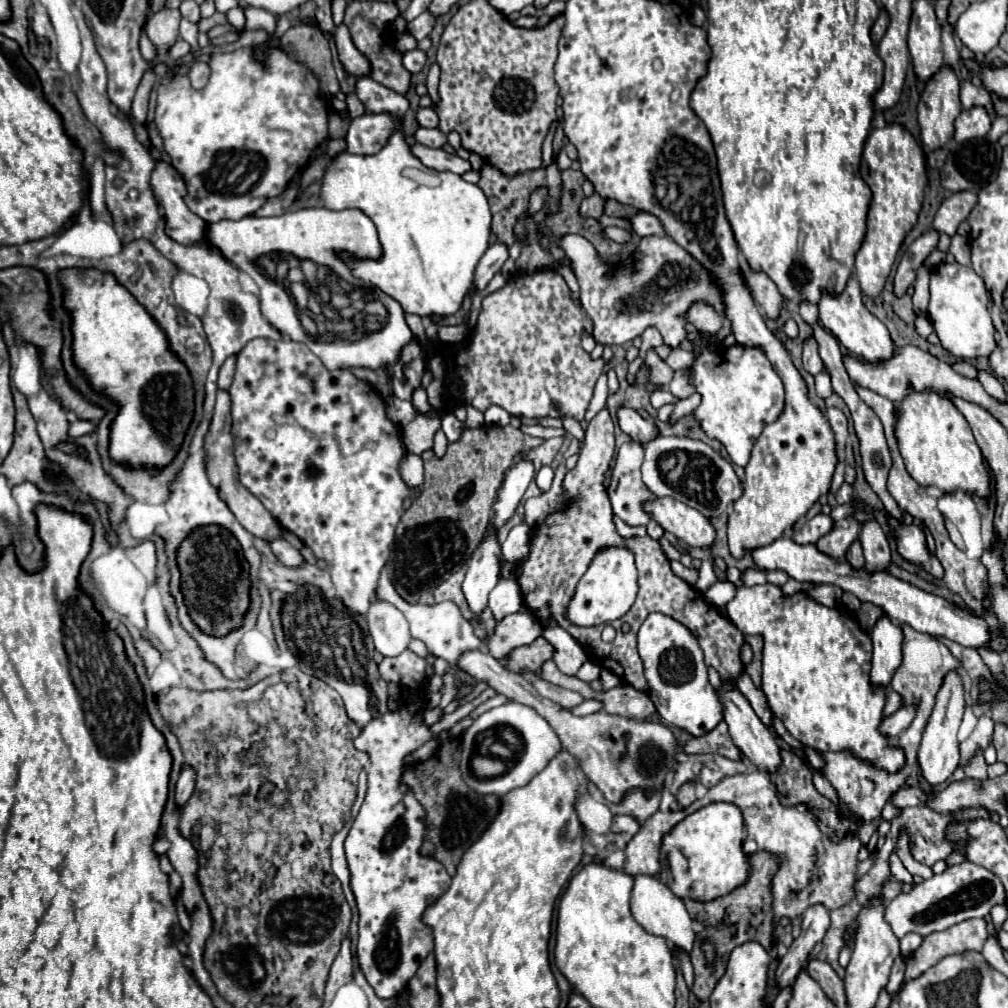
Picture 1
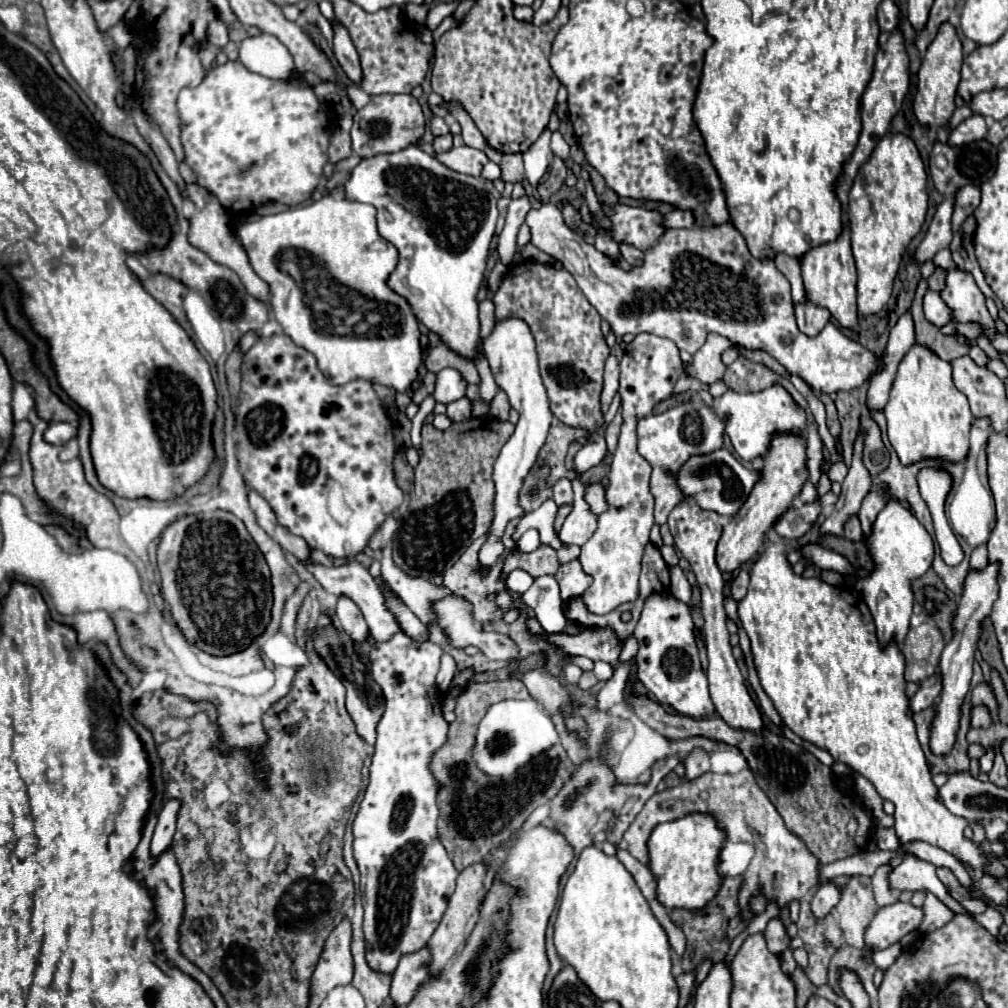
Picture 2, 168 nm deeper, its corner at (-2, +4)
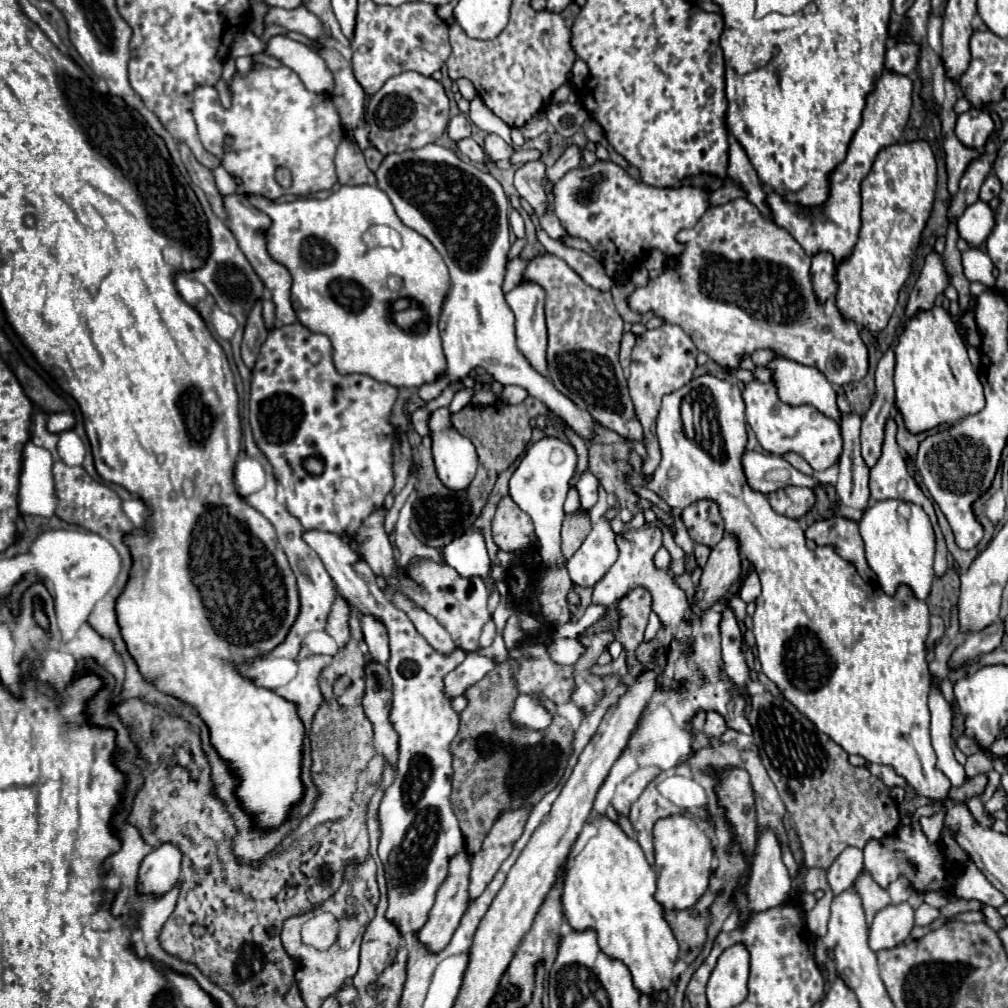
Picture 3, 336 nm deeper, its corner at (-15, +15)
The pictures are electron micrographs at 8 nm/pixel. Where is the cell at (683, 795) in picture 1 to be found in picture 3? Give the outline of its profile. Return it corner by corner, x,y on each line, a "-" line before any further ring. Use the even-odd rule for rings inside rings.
708,711
706,715
706,723
704,723
704,733
710,737
720,739
720,735
726,731
726,721
724,717
720,717
720,713
716,711

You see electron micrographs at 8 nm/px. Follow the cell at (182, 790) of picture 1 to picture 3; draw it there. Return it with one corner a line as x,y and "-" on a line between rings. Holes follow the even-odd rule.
164,843
148,853
138,869
136,891
140,895
160,897
168,893
168,889
174,889
180,881
180,859
182,853
172,843

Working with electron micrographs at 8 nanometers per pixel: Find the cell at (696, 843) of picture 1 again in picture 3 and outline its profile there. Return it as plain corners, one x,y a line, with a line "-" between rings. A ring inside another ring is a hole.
672,815
658,819
654,825
654,851
658,867
658,889
656,901
666,911
680,911
692,907
708,889
712,875
712,843
698,829
698,825
688,815

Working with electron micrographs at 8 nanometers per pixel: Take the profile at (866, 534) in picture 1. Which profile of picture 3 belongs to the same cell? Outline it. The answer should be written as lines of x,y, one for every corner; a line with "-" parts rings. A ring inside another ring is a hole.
892,417
886,421
886,427
884,427
884,445
882,445
882,455
880,455
880,459
876,461
876,465
870,469
870,495
872,495
874,501
893,498
922,505
922,509
928,513
928,517
932,519
932,523
934,523
934,519
936,519
932,501
922,493
922,489
918,487
918,483
916,483
914,477
910,475
910,471
906,469
904,453
902,453
900,445
896,443
896,421
894,421

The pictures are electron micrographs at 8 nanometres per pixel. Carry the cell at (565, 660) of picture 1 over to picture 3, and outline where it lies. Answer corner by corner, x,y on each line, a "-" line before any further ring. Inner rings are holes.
546,435
526,449
524,457
520,459
510,479
510,497
522,511
526,511
532,517
534,531
538,537
538,551
548,567
566,565
564,555
560,553
560,527
566,517
562,505
570,487
570,479
576,473
576,465
578,465
578,455
574,447
566,441
560,441
558,437

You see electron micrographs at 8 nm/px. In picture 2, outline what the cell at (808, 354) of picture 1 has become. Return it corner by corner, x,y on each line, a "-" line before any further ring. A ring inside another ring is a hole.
807,300
807,304
795,304
797,326
807,336
817,336
825,324
829,322
829,312
825,308
817,308

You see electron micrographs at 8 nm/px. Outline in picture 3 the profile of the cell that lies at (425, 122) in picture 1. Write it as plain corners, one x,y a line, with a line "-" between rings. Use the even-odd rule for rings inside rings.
456,115
450,119
448,123
448,137
452,141
460,141
464,137
470,137
472,135
472,127
470,127
470,121
466,119
466,115

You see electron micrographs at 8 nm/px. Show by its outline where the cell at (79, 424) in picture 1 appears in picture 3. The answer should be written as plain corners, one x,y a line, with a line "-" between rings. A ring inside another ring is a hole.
50,413
46,425
48,425
50,433
62,433
62,431
72,429
74,417
70,413

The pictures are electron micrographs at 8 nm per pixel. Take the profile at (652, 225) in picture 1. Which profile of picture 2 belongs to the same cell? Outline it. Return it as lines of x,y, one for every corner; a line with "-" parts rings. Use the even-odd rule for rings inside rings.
673,210
673,212
663,216
663,226
665,228
691,228
693,226
693,216
691,216
691,212

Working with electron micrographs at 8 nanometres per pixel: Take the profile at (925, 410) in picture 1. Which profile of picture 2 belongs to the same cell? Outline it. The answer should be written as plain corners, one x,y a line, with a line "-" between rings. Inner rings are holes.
915,344
903,356
897,376
895,376
895,382
893,382
893,388
891,388
889,402
883,410
887,416
889,440
891,440
891,446
895,448
901,464
915,464
921,460
935,460
935,458
955,464
955,462
965,460
965,456
969,454
969,430
973,424
973,416
969,410
967,396
963,396
955,388
955,384
951,380
951,364
937,358
927,348

